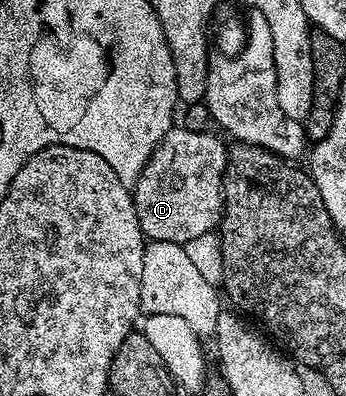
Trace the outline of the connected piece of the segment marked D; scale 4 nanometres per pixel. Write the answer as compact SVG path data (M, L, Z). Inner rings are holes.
M182 124L175 125L158 142L152 152L148 164L134 181L132 193L138 223L143 235L149 241L172 241L188 243L196 240L196 236L217 231L222 220L222 181L226 171L227 143L222 143L214 132L188 131Z

